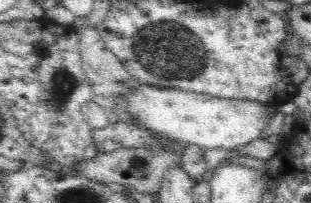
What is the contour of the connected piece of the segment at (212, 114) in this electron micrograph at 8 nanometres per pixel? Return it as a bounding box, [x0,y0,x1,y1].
[121,84,276,150]

